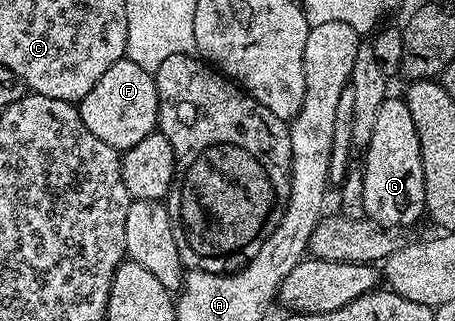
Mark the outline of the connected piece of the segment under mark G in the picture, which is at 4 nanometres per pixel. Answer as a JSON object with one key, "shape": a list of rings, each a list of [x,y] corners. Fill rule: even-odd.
{"shape":[[[404,97],[386,98],[379,117],[375,119],[375,132],[371,132],[371,144],[364,147],[363,184],[359,187],[361,202],[365,205],[364,217],[379,222],[386,228],[413,226],[425,213],[425,181],[423,160],[419,148],[419,132],[415,132],[415,120],[411,120],[411,108]]]}

